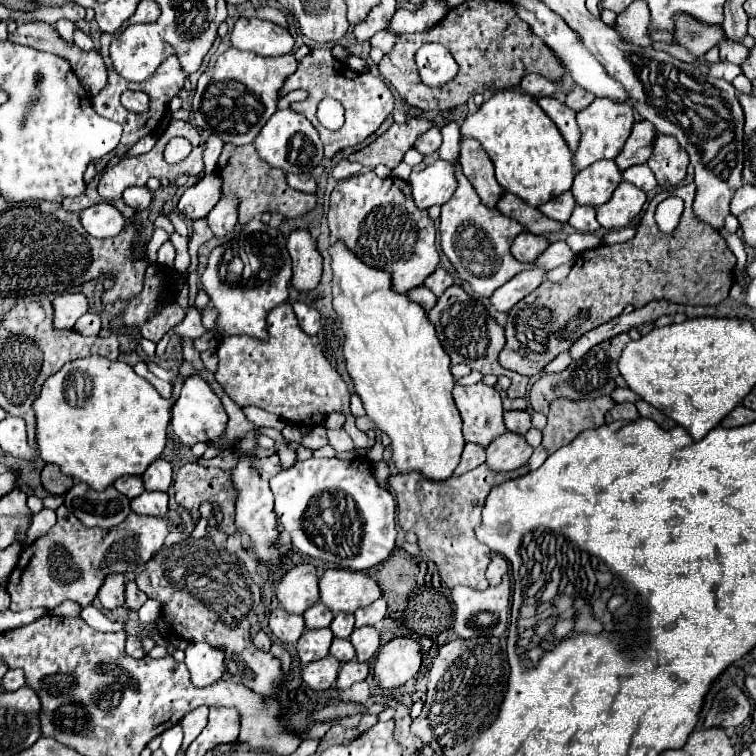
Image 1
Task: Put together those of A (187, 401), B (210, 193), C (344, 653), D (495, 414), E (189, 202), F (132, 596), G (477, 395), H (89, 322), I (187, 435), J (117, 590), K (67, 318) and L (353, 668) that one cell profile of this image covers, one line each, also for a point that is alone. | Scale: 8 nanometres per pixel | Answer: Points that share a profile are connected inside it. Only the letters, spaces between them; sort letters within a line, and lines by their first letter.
A I
B E
C
D G
F
H
J
K
L

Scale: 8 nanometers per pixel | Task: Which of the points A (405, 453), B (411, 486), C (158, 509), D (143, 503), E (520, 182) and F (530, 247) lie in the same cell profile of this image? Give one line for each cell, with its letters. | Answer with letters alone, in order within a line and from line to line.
A
B
C D
E
F

